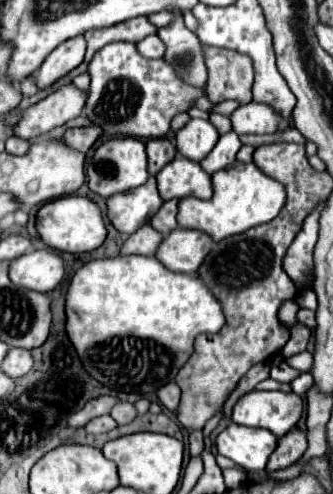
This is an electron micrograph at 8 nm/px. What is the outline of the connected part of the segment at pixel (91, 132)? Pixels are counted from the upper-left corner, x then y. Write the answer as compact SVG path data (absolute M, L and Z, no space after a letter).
M83 126L83 128L69 128L63 136L65 142L69 142L75 150L79 152L87 152L95 140L99 138L101 128L98 126Z

